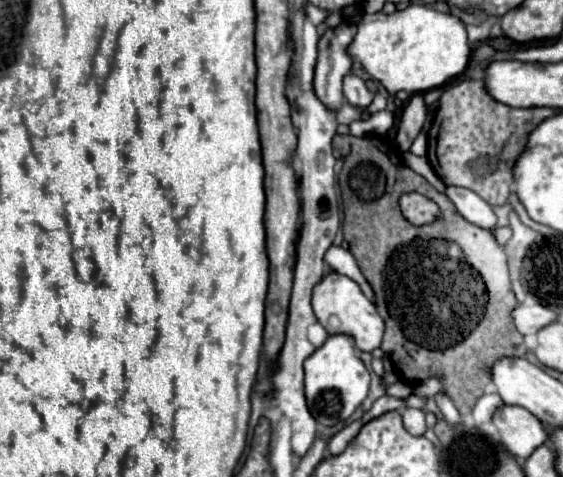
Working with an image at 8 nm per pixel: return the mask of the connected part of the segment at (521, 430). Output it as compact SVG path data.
M499 406L493 414L493 424L499 430L507 450L519 458L527 458L547 440L543 422L521 406Z

